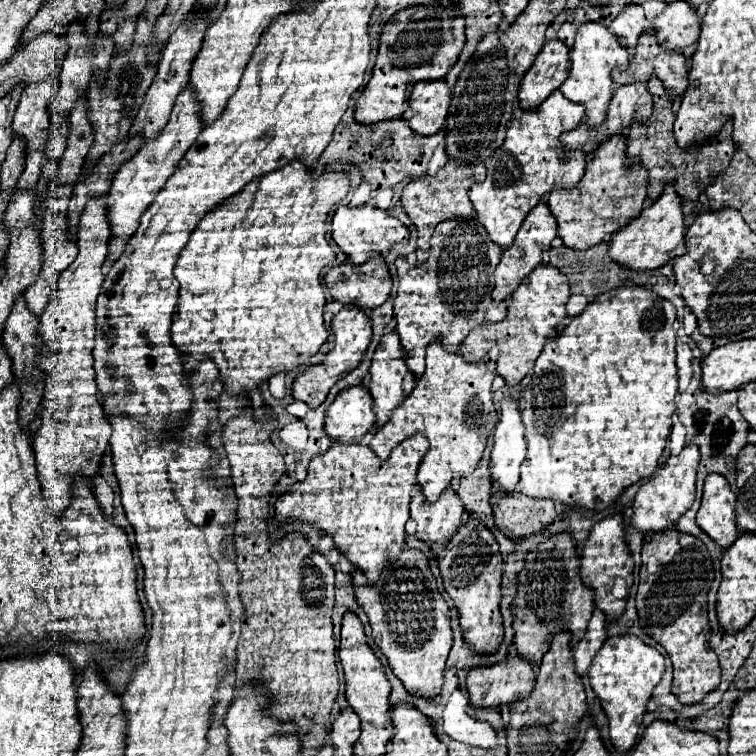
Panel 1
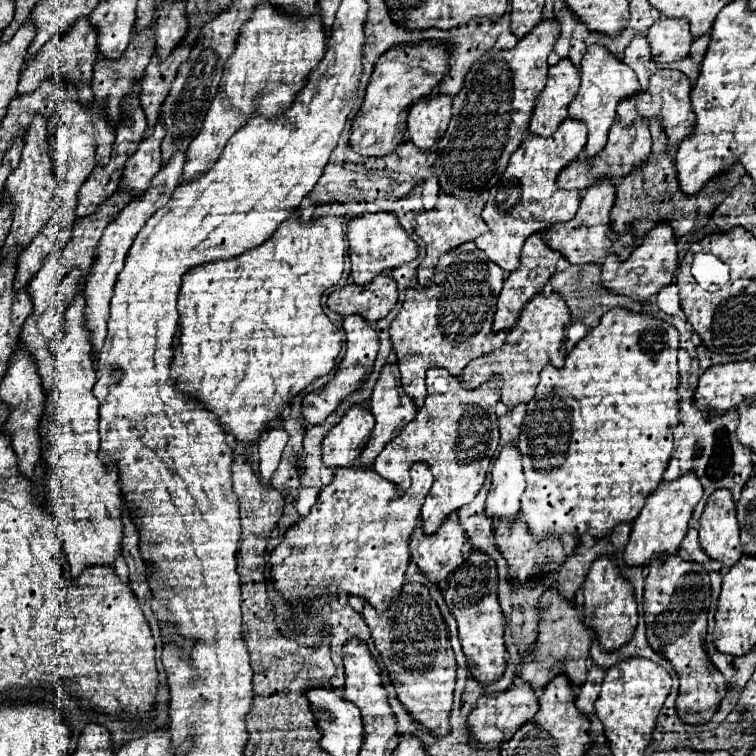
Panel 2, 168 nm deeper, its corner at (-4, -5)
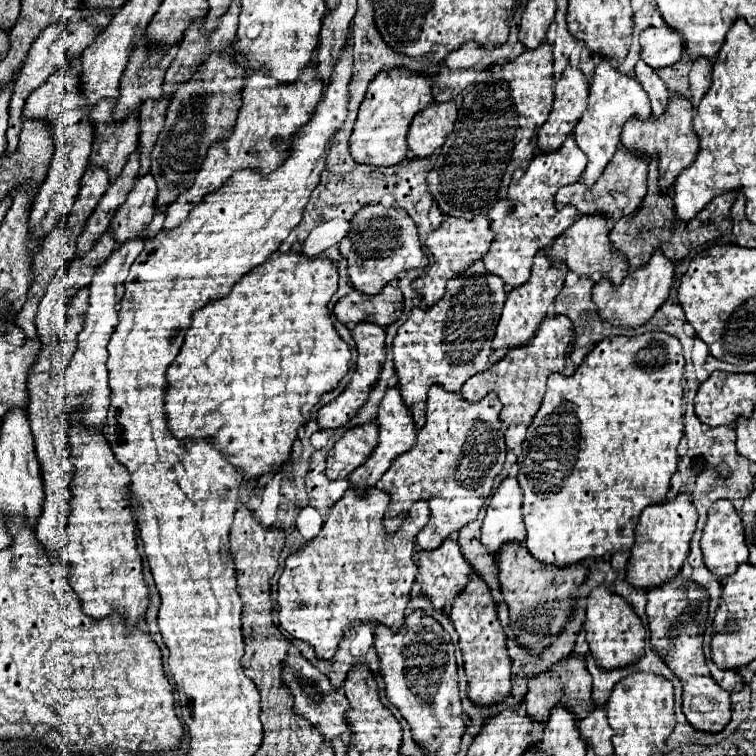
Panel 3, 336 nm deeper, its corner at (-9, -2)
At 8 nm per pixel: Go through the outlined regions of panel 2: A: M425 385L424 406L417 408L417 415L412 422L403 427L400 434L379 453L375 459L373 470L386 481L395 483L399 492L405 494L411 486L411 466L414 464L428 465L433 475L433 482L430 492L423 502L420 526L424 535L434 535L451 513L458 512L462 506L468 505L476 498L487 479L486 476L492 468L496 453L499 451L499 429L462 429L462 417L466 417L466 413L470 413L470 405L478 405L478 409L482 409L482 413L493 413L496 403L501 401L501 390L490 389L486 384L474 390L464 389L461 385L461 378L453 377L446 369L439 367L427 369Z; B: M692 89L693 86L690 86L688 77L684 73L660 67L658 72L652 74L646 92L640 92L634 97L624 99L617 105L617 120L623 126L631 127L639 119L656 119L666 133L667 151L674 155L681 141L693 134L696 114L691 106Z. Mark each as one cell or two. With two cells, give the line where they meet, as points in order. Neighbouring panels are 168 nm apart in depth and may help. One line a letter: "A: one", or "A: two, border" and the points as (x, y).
A: one
B: one

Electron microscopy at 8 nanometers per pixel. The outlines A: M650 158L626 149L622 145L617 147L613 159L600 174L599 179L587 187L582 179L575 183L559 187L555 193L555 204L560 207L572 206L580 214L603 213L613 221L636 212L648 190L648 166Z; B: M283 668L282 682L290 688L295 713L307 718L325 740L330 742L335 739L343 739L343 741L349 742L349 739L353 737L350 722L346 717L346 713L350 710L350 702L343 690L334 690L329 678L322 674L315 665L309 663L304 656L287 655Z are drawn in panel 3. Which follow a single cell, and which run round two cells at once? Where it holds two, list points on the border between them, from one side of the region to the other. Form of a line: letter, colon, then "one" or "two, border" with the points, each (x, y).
A: one
B: one

